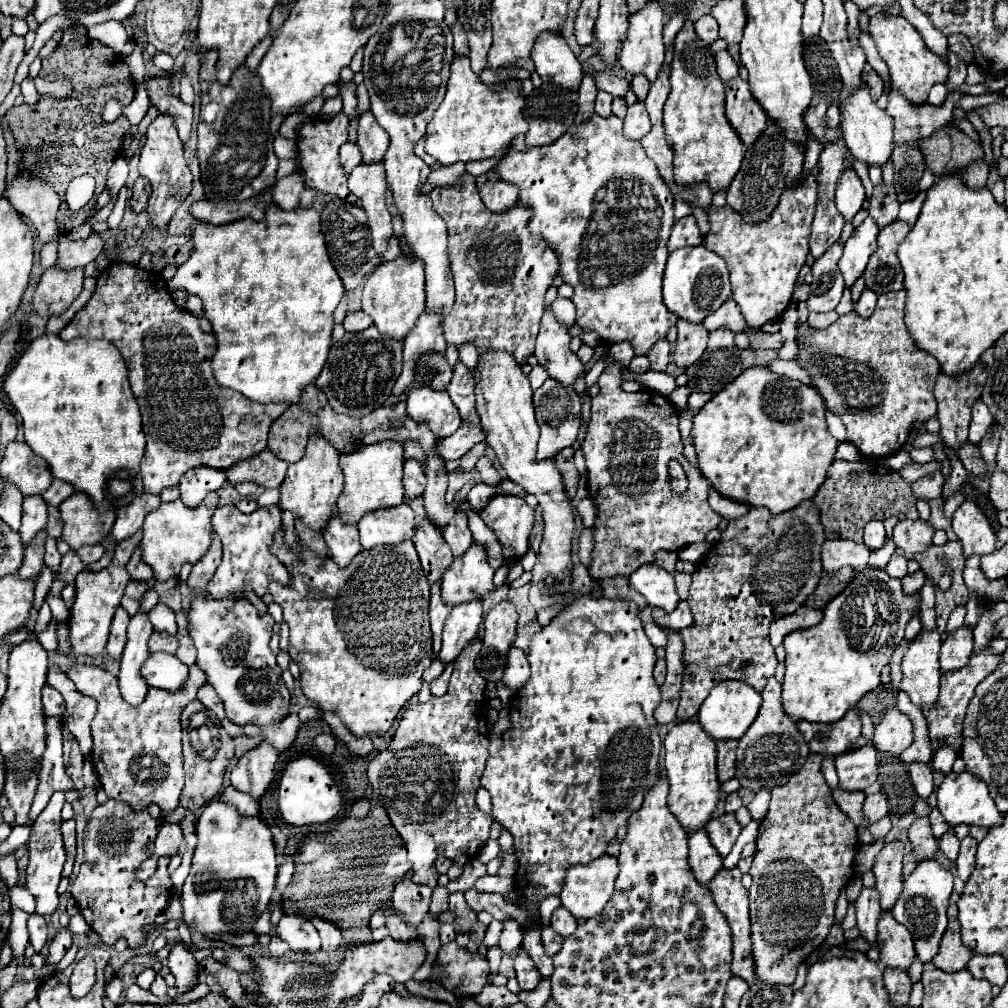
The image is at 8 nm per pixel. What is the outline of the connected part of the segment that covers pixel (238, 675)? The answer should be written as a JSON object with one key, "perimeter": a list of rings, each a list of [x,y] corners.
{"perimeter":[[[196,597],[192,609],[188,611],[188,631],[198,649],[196,665],[206,673],[206,683],[210,683],[218,697],[226,707],[226,717],[236,725],[258,725],[258,727],[272,727],[286,719],[290,713],[290,695],[286,693],[282,681],[282,669],[276,663],[274,653],[270,651],[268,643],[272,637],[274,619],[270,613],[260,615],[258,609],[244,601],[244,599],[212,599],[212,597]]]}

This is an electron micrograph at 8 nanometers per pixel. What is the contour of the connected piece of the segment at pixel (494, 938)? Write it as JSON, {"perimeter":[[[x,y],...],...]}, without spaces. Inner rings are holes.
{"perimeter":[[[492,921],[484,933],[484,945],[486,947],[494,947],[498,945],[498,937],[500,937],[500,931],[502,931],[502,923],[500,921]]]}

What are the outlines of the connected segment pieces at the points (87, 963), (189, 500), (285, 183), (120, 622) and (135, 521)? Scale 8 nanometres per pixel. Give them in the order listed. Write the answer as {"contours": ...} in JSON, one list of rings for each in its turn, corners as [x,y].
{"contours":[[[[84,957],[82,961],[78,961],[72,971],[72,977],[70,977],[72,995],[84,997],[90,991],[90,987],[94,985],[94,975],[96,975],[96,969],[94,969],[92,957]]],[[[196,467],[190,469],[188,473],[184,473],[184,477],[180,479],[180,499],[184,501],[184,505],[188,507],[196,507],[204,501],[204,497],[212,491],[218,491],[222,485],[226,483],[226,473],[218,471],[218,469],[204,469],[204,467]]],[[[292,173],[284,179],[278,179],[274,183],[274,203],[284,211],[294,211],[298,209],[302,189],[304,189],[304,181],[300,173]]],[[[118,607],[116,615],[114,615],[114,621],[112,621],[108,647],[106,647],[108,655],[114,661],[120,661],[120,657],[122,657],[122,651],[124,651],[124,645],[126,645],[126,627],[128,627],[128,621],[130,621],[128,611],[124,607]]],[[[146,492],[136,495],[128,507],[122,507],[118,511],[118,517],[116,517],[116,523],[112,527],[110,537],[116,543],[120,543],[126,537],[132,536],[142,528],[144,518],[148,512],[154,507],[158,507],[158,505],[160,505],[160,497],[148,495]]]]}

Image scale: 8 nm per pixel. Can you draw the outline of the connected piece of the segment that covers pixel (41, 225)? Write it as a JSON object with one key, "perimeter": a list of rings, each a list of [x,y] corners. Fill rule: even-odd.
{"perimeter":[[[20,175],[6,191],[6,199],[34,225],[40,243],[56,241],[60,237],[56,225],[60,197],[50,185],[38,179],[30,179],[28,175]]]}

